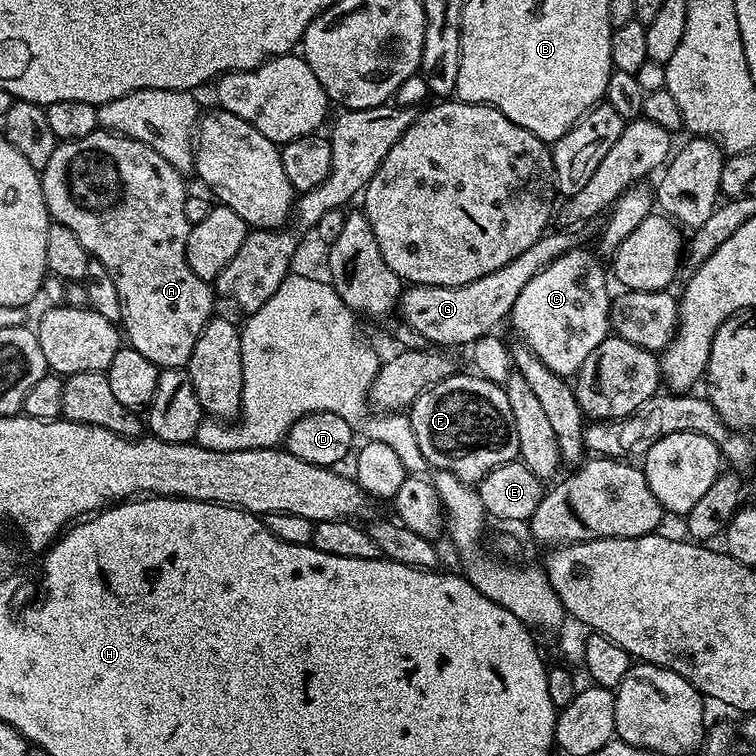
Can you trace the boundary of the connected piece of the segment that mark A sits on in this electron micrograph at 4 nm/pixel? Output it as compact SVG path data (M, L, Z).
M97 130L91 132L86 138L57 143L54 154L50 154L50 162L46 162L46 166L40 172L40 185L42 186L44 201L48 207L49 217L55 223L74 230L78 242L82 242L82 246L87 250L89 257L102 262L102 266L106 266L106 270L110 270L110 278L114 278L114 286L118 289L118 302L122 302L120 324L127 343L134 350L138 350L138 354L150 358L150 362L154 362L157 368L161 370L184 368L187 365L190 354L194 354L194 342L198 342L202 330L214 316L214 312L212 312L213 285L207 280L198 278L198 274L194 274L194 270L190 270L190 266L186 262L186 242L188 241L188 229L190 227L186 218L186 202L190 195L190 189L184 185L184 180L185 177L182 173L174 166L170 166L170 162L166 162L166 158L162 158L162 154L158 154L158 150L150 150L150 146L146 146L142 142L107 130Z

